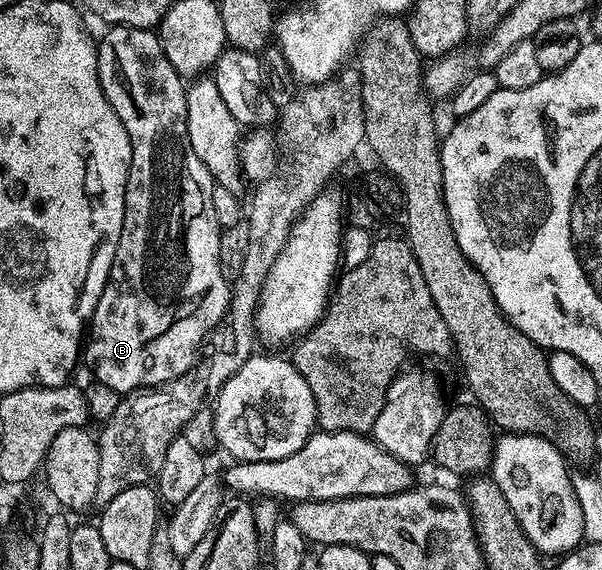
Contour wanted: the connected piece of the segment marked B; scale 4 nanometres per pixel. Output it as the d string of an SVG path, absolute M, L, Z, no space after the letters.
M111 25L105 30L107 33L103 35L102 41L97 42L98 46L98 78L100 79L100 87L104 91L104 95L108 99L108 103L112 103L112 111L116 111L116 115L120 115L120 123L124 123L124 131L128 131L128 139L132 143L132 163L128 171L128 183L126 184L126 194L124 195L124 223L120 231L120 239L116 243L116 255L112 259L112 267L110 268L110 277L106 280L104 291L100 295L100 299L94 308L94 314L90 316L88 322L88 336L84 341L84 365L91 369L89 372L92 374L93 380L104 383L107 387L112 387L112 391L129 395L135 391L146 391L151 387L164 385L166 382L176 379L194 366L195 360L201 350L202 342L205 341L206 336L215 328L215 326L222 323L227 306L230 305L230 295L232 292L231 282L224 279L224 275L220 271L220 226L217 223L215 208L212 207L212 191L216 184L213 177L210 176L208 167L204 167L204 163L200 163L200 159L196 155L196 151L192 151L192 143L188 139L188 123L186 122L186 90L187 86L184 84L184 78L174 70L172 63L168 63L168 55L162 53L162 41L158 38L157 32L149 29L134 29L130 25Z

